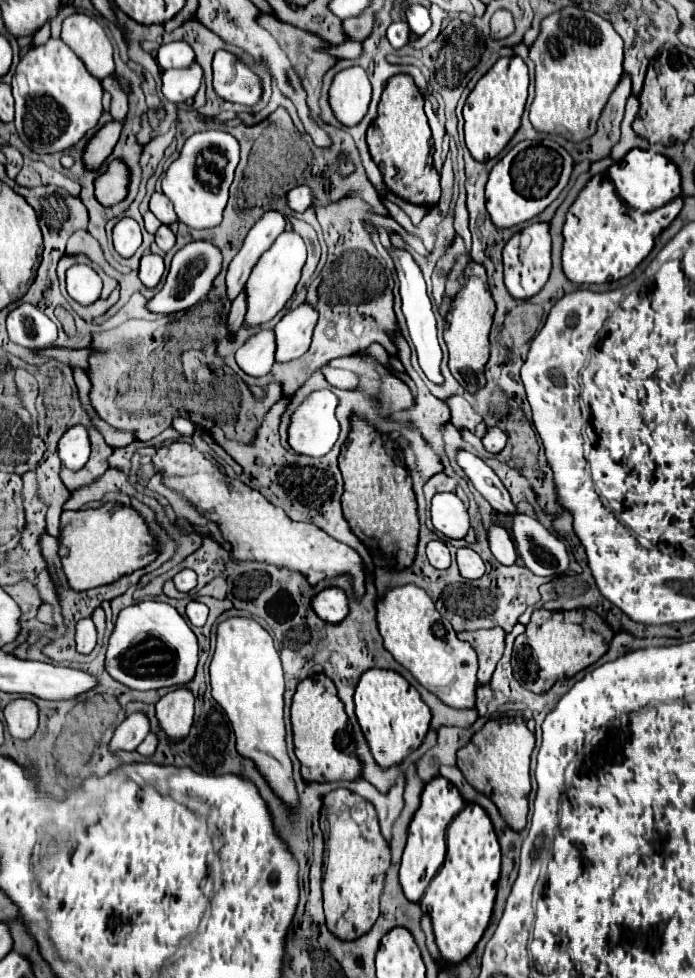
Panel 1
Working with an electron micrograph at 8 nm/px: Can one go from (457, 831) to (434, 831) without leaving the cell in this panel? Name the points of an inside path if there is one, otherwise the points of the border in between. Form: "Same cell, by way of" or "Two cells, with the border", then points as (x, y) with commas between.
Two cells, with the border (428, 886), (434, 879), (434, 876), (440, 871), (446, 857), (446, 828), (448, 828), (450, 822), (453, 822), (456, 814), (464, 808), (465, 801)

